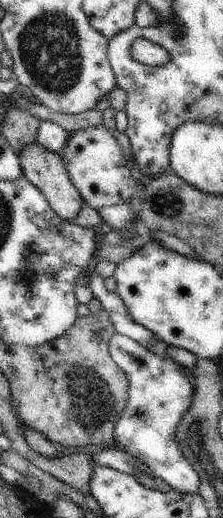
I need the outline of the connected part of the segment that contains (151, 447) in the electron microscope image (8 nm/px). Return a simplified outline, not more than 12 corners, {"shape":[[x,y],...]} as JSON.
{"shape":[[119,332],[130,383],[115,446],[184,494],[199,474],[175,441],[196,392],[173,359]]}

